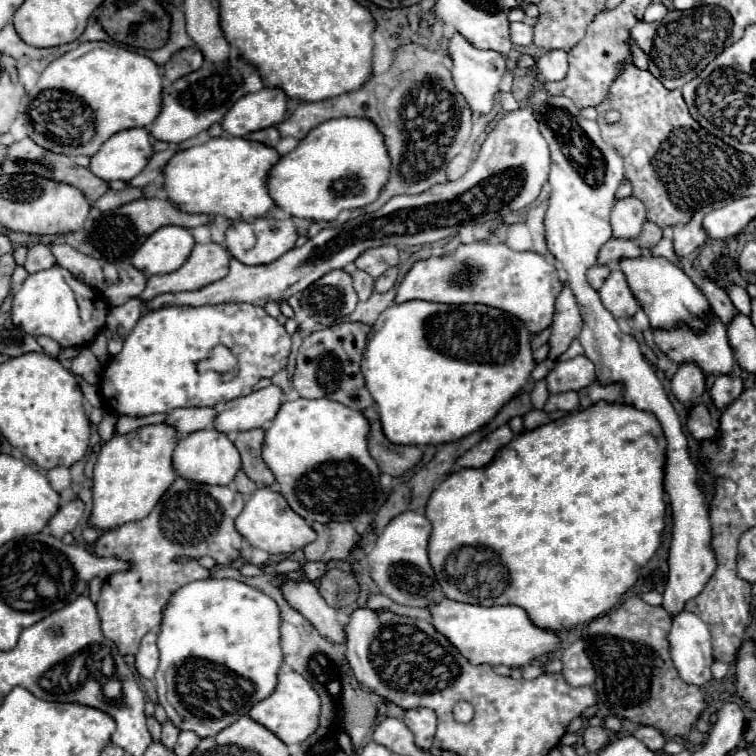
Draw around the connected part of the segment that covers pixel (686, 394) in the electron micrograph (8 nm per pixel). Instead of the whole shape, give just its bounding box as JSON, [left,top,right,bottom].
[671,363,705,403]

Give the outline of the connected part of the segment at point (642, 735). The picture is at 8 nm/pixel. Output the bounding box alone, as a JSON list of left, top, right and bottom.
[633,727,665,751]

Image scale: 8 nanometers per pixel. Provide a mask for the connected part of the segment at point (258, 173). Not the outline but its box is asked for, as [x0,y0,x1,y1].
[165,135,281,221]

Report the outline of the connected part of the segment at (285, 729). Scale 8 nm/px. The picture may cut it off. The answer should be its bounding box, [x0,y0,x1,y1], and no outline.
[249,671,321,745]

